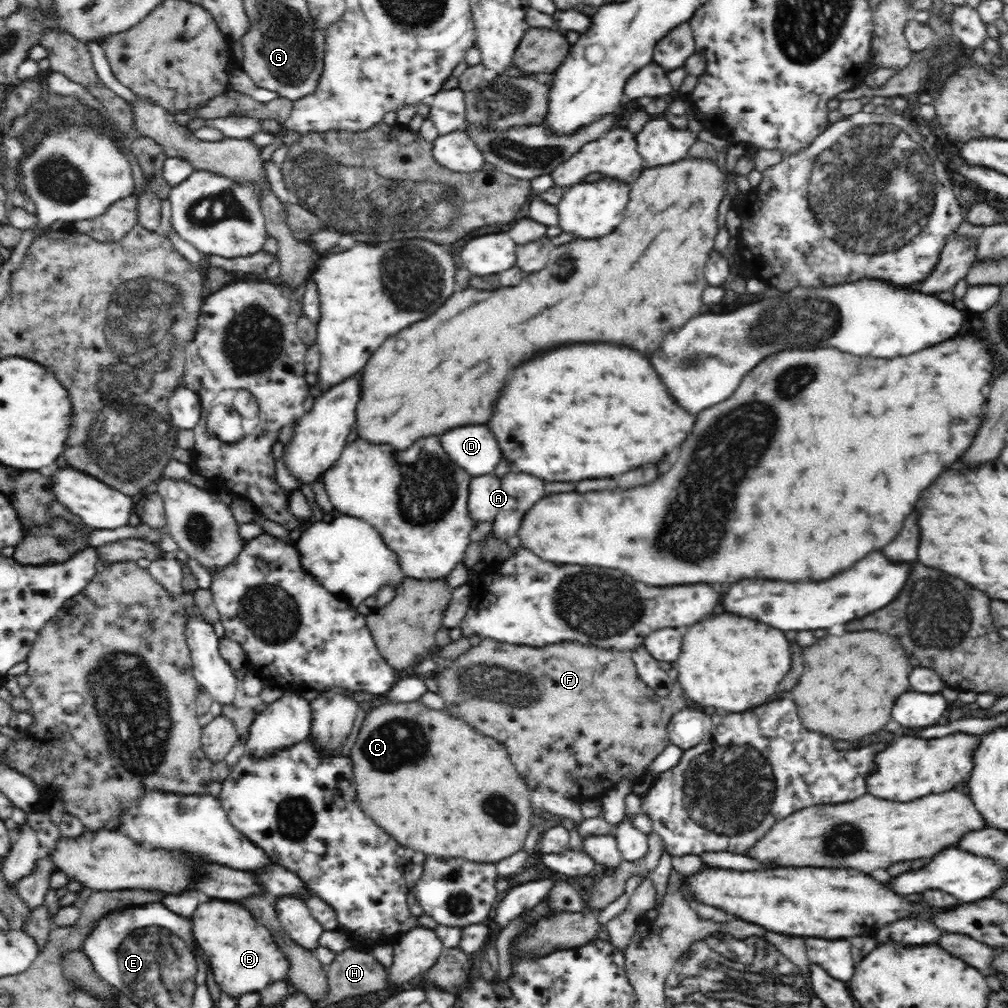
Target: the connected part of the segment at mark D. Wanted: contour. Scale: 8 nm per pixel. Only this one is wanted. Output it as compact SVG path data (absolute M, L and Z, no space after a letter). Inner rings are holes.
M460 426L440 436L446 454L470 476L494 473L500 462L496 438L488 426Z

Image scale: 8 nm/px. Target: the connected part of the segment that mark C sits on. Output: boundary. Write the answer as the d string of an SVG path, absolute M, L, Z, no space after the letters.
M417 701L382 704L368 712L349 758L354 764L356 799L361 809L402 846L438 858L466 858L494 864L522 850L531 826L531 790L515 769L508 747L480 734L441 710L428 710Z

